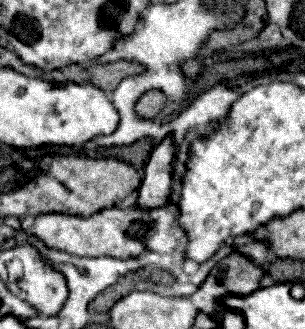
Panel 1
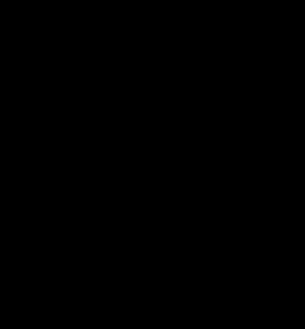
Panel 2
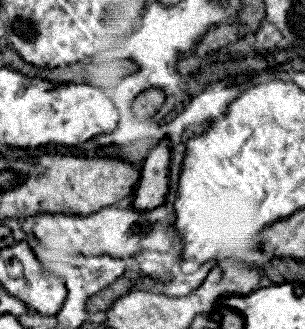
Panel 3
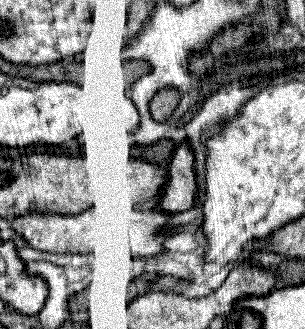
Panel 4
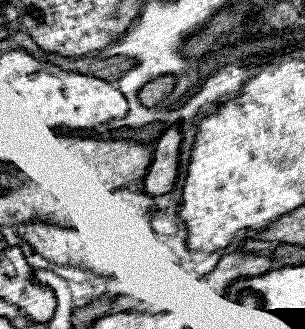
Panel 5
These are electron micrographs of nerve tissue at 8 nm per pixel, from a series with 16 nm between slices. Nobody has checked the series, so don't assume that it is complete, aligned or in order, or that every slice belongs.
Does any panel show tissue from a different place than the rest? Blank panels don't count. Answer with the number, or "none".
none

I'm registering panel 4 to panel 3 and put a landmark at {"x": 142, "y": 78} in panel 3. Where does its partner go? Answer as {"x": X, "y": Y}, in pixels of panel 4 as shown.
{"x": 157, "y": 79}

